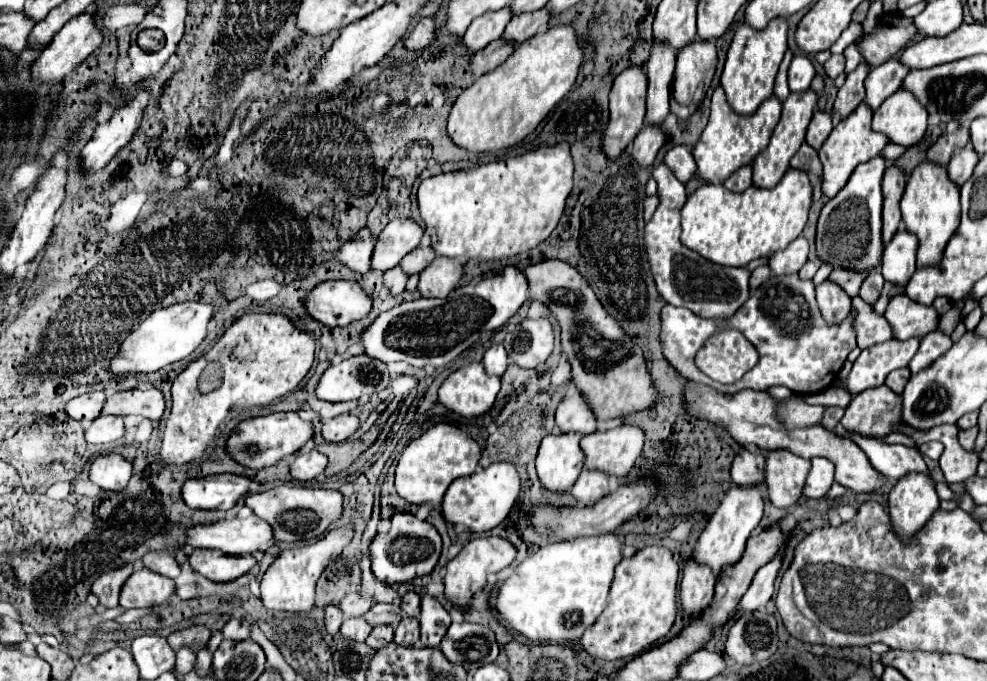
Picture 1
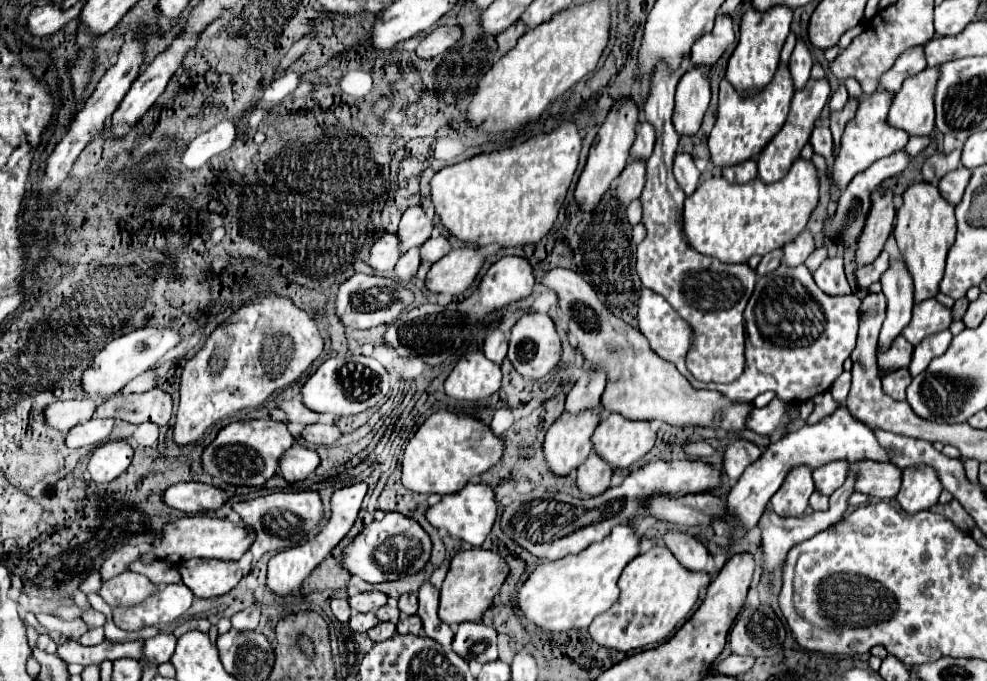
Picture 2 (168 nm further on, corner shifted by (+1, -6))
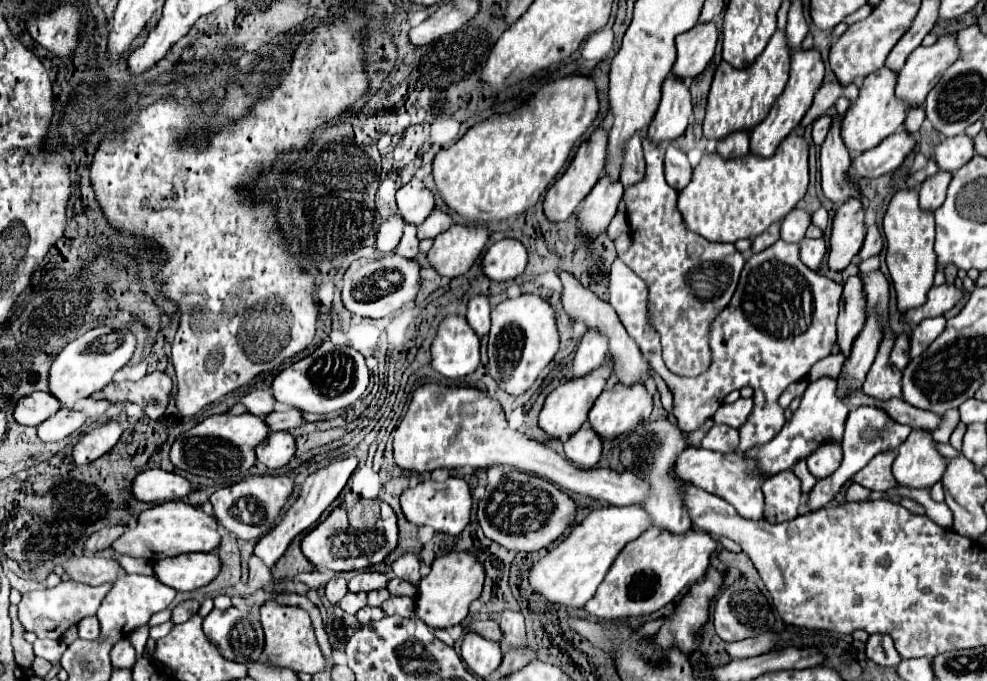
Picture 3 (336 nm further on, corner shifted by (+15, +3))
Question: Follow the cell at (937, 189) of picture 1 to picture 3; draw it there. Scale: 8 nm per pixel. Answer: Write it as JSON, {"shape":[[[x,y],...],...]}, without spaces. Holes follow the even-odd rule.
{"shape":[[[899,190],[889,202],[883,218],[883,232],[887,238],[887,268],[897,290],[897,306],[901,312],[921,306],[927,300],[927,292],[933,286],[935,276],[935,218],[931,210],[921,210],[917,190]]]}

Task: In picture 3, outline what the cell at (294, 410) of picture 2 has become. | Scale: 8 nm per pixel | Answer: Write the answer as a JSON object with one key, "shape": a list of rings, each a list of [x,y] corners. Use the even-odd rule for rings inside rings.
{"shape":[[[253,390],[241,398],[241,404],[245,404],[245,408],[255,416],[267,416],[277,406],[271,390]]]}

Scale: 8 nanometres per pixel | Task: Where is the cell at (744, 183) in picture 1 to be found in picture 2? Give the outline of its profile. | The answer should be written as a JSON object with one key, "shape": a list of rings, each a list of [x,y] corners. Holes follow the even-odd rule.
{"shape":[[[751,159],[751,161],[743,161],[739,165],[731,165],[731,167],[723,169],[723,177],[731,183],[751,181],[753,177],[757,177],[757,163]]]}

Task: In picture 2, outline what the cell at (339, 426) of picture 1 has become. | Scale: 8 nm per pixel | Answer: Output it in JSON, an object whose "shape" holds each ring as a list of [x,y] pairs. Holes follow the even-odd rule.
{"shape":[[[313,423],[313,425],[307,425],[307,427],[301,431],[301,437],[303,437],[307,443],[313,443],[313,445],[333,445],[333,443],[341,437],[341,431],[339,431],[335,425]]]}

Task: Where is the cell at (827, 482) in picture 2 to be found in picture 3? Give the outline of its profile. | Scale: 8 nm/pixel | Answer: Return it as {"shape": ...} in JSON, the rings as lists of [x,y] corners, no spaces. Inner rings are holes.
{"shape":[[[825,444],[825,448],[817,448],[817,452],[809,456],[807,468],[817,480],[821,480],[831,476],[839,468],[841,458],[843,458],[841,448],[833,448],[833,444]]]}

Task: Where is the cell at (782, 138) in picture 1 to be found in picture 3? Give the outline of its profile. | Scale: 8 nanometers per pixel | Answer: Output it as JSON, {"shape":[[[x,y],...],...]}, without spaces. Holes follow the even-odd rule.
{"shape":[[[797,50],[793,54],[791,70],[789,70],[789,82],[787,82],[783,94],[775,100],[775,106],[771,108],[767,118],[749,132],[749,142],[751,142],[749,152],[751,154],[761,156],[761,158],[771,158],[777,152],[779,144],[787,138],[787,134],[801,122],[801,118],[809,110],[813,94],[817,92],[817,88],[823,82],[823,74],[825,74],[825,66],[823,66],[821,54],[817,50]]]}

